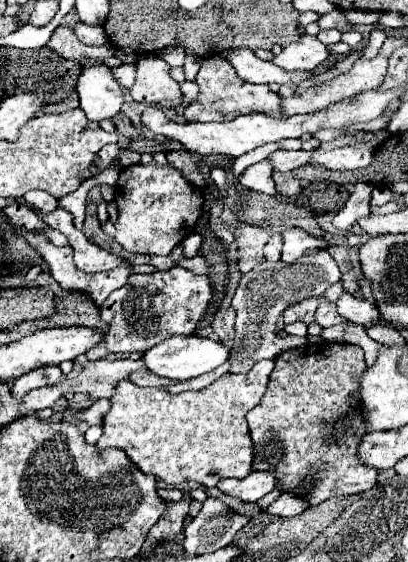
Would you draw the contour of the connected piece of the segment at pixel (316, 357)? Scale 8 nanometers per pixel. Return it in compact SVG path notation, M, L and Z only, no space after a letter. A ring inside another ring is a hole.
M346 342L320 344L320 346L300 346L286 350L276 356L276 366L270 374L270 384L262 400L248 412L248 426L254 442L254 470L272 470L280 478L280 488L288 492L296 492L302 496L310 496L310 506L316 506L328 498L346 498L360 494L376 484L378 470L360 464L358 460L358 444L354 438L356 432L362 430L360 416L360 394L358 394L358 376L364 370L362 348ZM322 420L342 420L348 426L348 434L338 444L328 444L322 440Z

